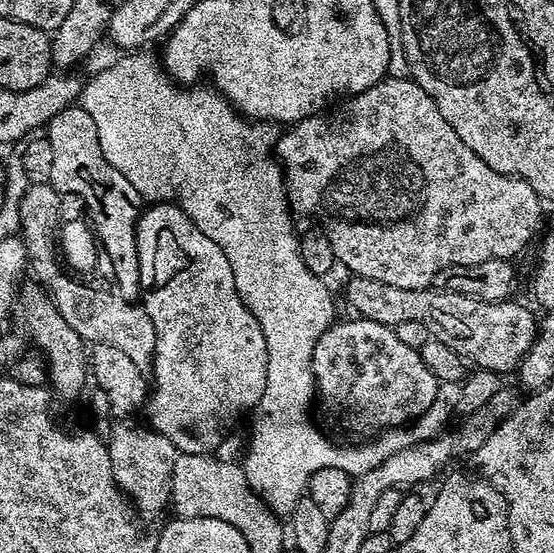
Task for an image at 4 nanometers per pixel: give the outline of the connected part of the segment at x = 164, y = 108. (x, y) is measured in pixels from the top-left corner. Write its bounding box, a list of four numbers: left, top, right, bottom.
[80,51,462,519]

